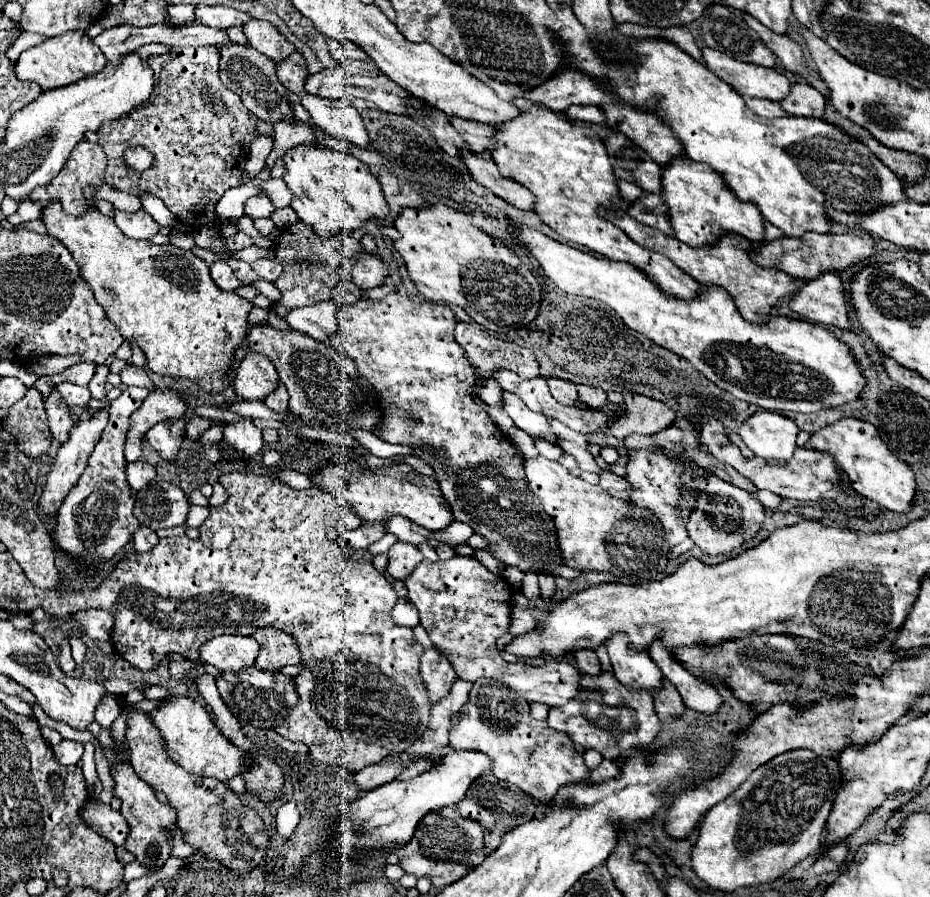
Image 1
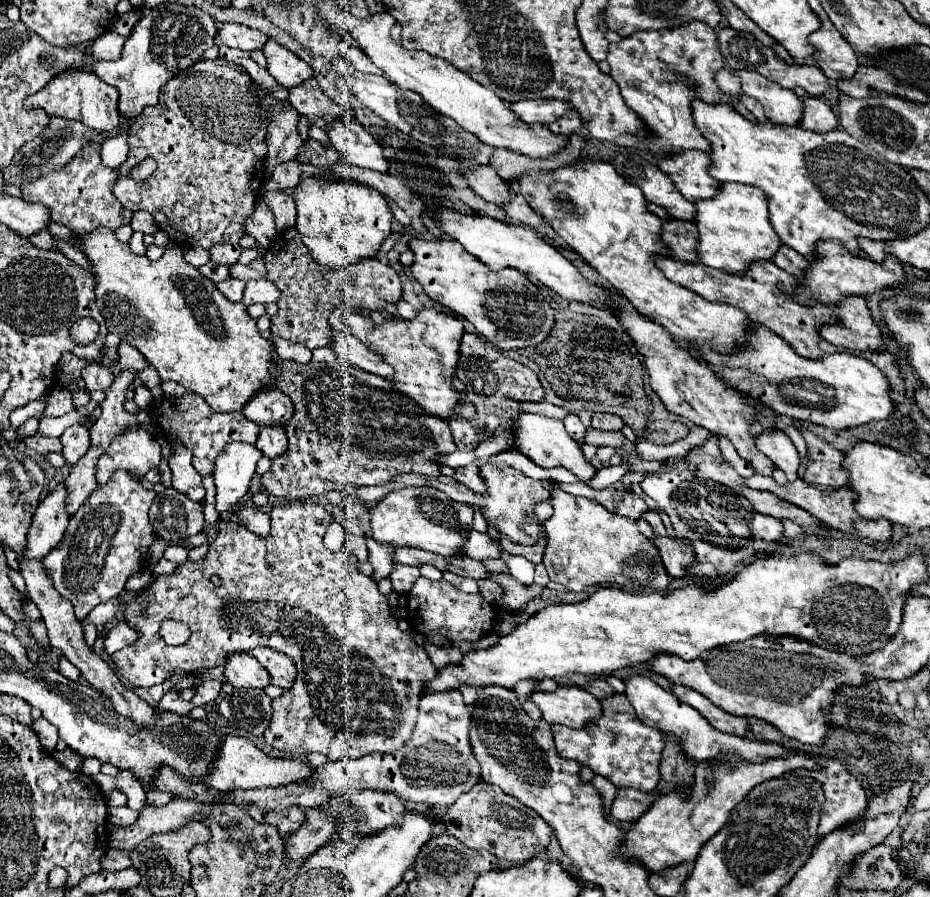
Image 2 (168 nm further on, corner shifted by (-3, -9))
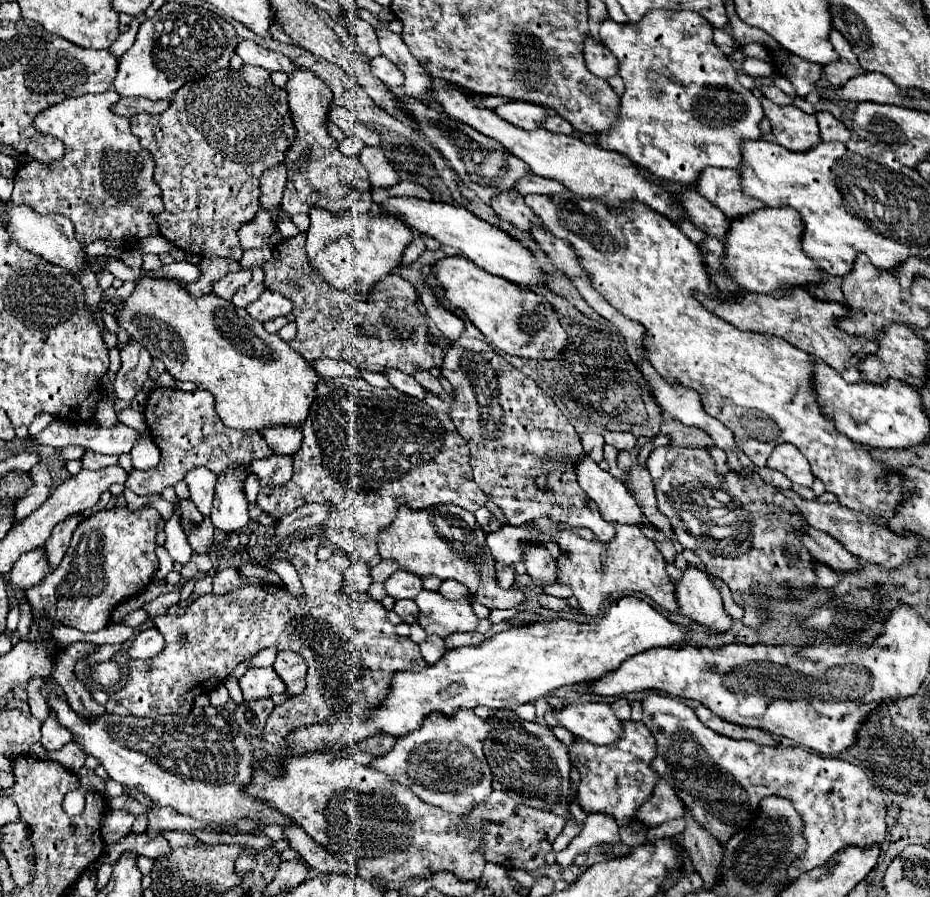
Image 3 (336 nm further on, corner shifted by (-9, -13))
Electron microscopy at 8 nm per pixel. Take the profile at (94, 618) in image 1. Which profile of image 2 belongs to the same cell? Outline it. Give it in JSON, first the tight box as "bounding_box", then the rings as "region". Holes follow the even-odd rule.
{"bounding_box":[104,621,138,653],"region":[[[120,621],[114,629],[110,629],[110,633],[106,635],[104,639],[104,647],[106,647],[106,653],[116,653],[120,651],[122,647],[128,647],[132,645],[132,641],[138,641],[138,633],[124,621]]]}

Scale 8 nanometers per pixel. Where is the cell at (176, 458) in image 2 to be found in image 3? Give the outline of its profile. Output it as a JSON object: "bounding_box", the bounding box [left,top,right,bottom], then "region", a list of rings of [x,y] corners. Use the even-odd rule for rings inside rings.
{"bounding_box":[184,467,216,515],"region":[[[204,467],[192,469],[184,477],[188,489],[190,489],[190,499],[198,507],[202,515],[210,515],[212,509],[212,499],[214,499],[214,485],[216,485],[216,475]]]}

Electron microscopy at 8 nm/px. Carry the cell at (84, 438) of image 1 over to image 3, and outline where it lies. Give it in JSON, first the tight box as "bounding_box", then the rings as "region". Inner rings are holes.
{"bounding_box":[12,545,48,589],"region":[[[44,545],[40,549],[32,549],[32,553],[24,553],[20,561],[12,567],[12,585],[16,589],[30,589],[32,585],[40,583],[42,577],[48,573],[48,563],[44,561]]]}

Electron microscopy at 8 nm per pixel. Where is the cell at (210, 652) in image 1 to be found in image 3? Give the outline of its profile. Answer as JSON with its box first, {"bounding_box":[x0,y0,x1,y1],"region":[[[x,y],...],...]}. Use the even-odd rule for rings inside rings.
{"bounding_box":[240,667,286,699],"region":[[[264,667],[264,669],[248,669],[242,677],[240,677],[240,689],[244,699],[262,699],[262,697],[272,697],[274,693],[284,693],[286,687],[280,681],[280,677],[276,677],[276,671],[272,667]]]}

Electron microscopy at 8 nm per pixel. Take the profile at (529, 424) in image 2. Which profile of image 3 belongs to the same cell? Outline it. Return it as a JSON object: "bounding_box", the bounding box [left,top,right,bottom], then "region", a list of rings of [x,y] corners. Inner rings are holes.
{"bounding_box":[576,457,648,525],"region":[[[590,457],[576,461],[576,477],[586,495],[598,505],[602,519],[608,523],[616,521],[626,525],[648,525],[648,519],[642,515],[642,509],[628,493],[624,483],[612,477],[608,471],[600,469],[598,463]]]}

